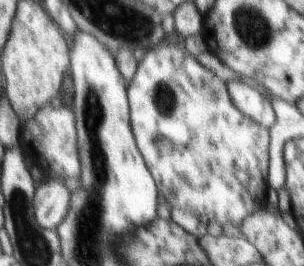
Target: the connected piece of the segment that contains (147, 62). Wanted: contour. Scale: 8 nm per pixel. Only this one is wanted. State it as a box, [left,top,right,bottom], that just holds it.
[127,39,268,228]

